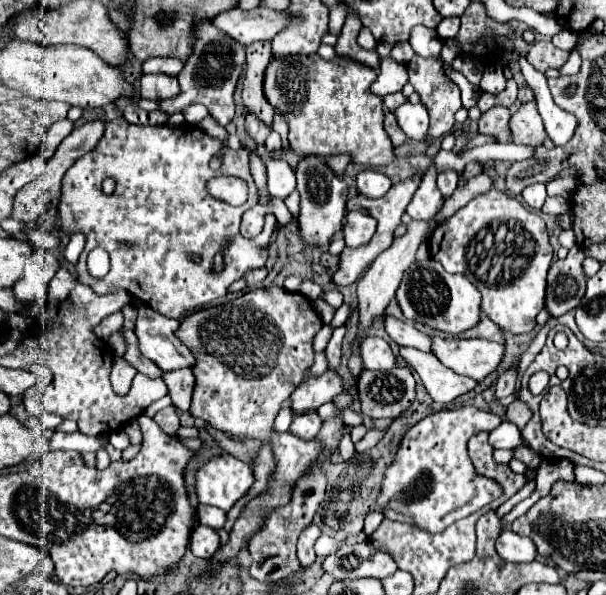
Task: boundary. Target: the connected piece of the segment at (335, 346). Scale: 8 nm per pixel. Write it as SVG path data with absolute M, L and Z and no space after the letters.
M339 327L333 331L333 337L325 349L327 353L327 361L329 361L329 369L337 369L339 367L339 359L341 359L341 339L345 335L345 327Z

